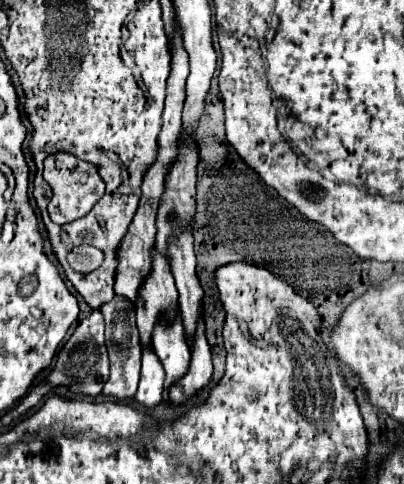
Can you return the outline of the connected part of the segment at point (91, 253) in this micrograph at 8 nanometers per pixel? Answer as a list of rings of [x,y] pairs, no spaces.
[[[80,246],[80,248],[74,248],[68,256],[68,262],[72,264],[74,270],[78,272],[92,272],[96,270],[100,264],[102,264],[102,252],[98,248],[92,248],[92,246]]]

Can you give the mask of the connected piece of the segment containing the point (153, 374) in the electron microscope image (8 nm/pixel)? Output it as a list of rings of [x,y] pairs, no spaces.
[[[152,346],[142,348],[142,370],[136,400],[148,408],[154,408],[162,400],[164,392],[164,366]]]

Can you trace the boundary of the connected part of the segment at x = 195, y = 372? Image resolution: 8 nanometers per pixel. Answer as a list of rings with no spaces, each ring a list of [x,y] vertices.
[[[200,316],[198,324],[196,324],[196,332],[192,336],[192,344],[190,344],[190,364],[188,364],[188,372],[174,380],[168,394],[172,404],[182,404],[188,400],[188,396],[192,396],[196,390],[200,390],[204,384],[208,384],[212,376],[212,360],[210,360],[210,346],[204,338],[204,320]]]

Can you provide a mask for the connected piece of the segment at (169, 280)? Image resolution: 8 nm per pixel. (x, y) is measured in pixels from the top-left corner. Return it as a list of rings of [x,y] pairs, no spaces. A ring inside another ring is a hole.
[[[152,246],[152,268],[144,278],[140,292],[136,296],[136,326],[140,330],[142,346],[152,340],[152,324],[156,324],[156,316],[164,308],[172,308],[178,304],[178,292],[174,286],[174,276],[168,268],[168,260],[160,256],[158,248]]]

